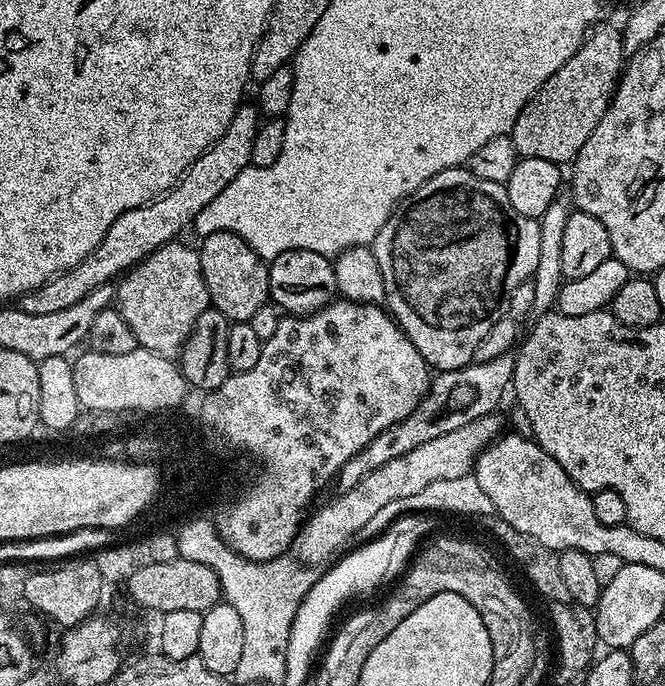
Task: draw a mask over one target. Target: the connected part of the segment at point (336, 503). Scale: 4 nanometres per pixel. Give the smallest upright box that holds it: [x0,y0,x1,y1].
[295,414,502,566]

